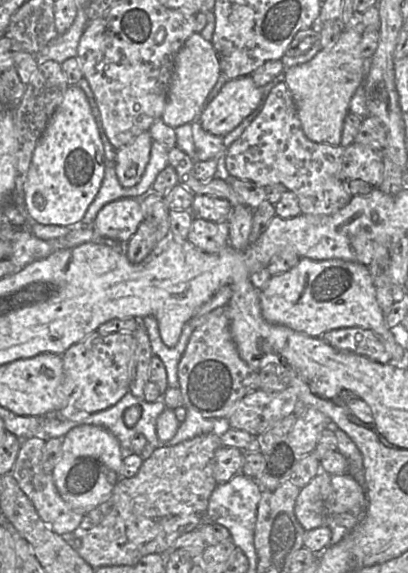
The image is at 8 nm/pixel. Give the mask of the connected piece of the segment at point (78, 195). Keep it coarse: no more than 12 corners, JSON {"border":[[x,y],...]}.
{"border":[[69,85],[33,151],[30,221],[79,225],[103,144]]}

